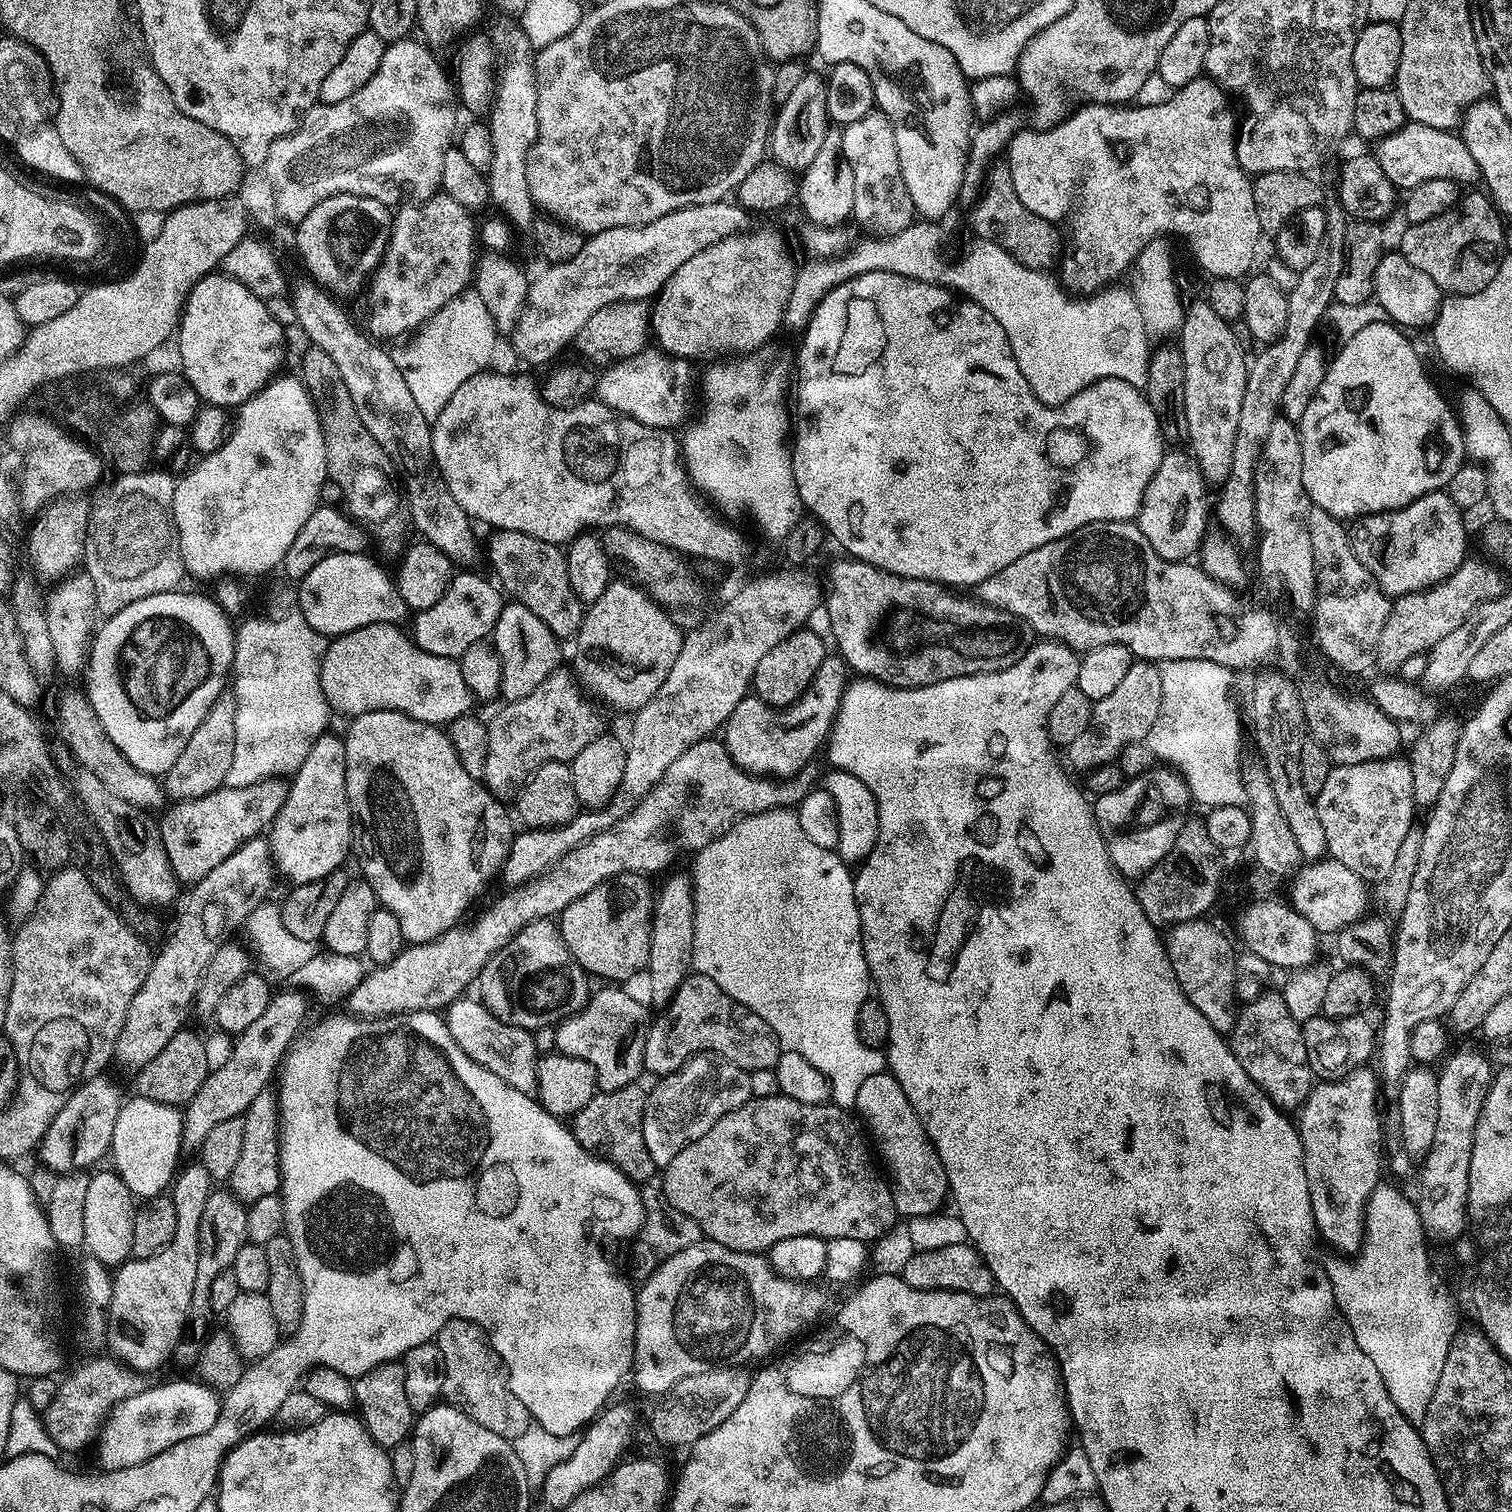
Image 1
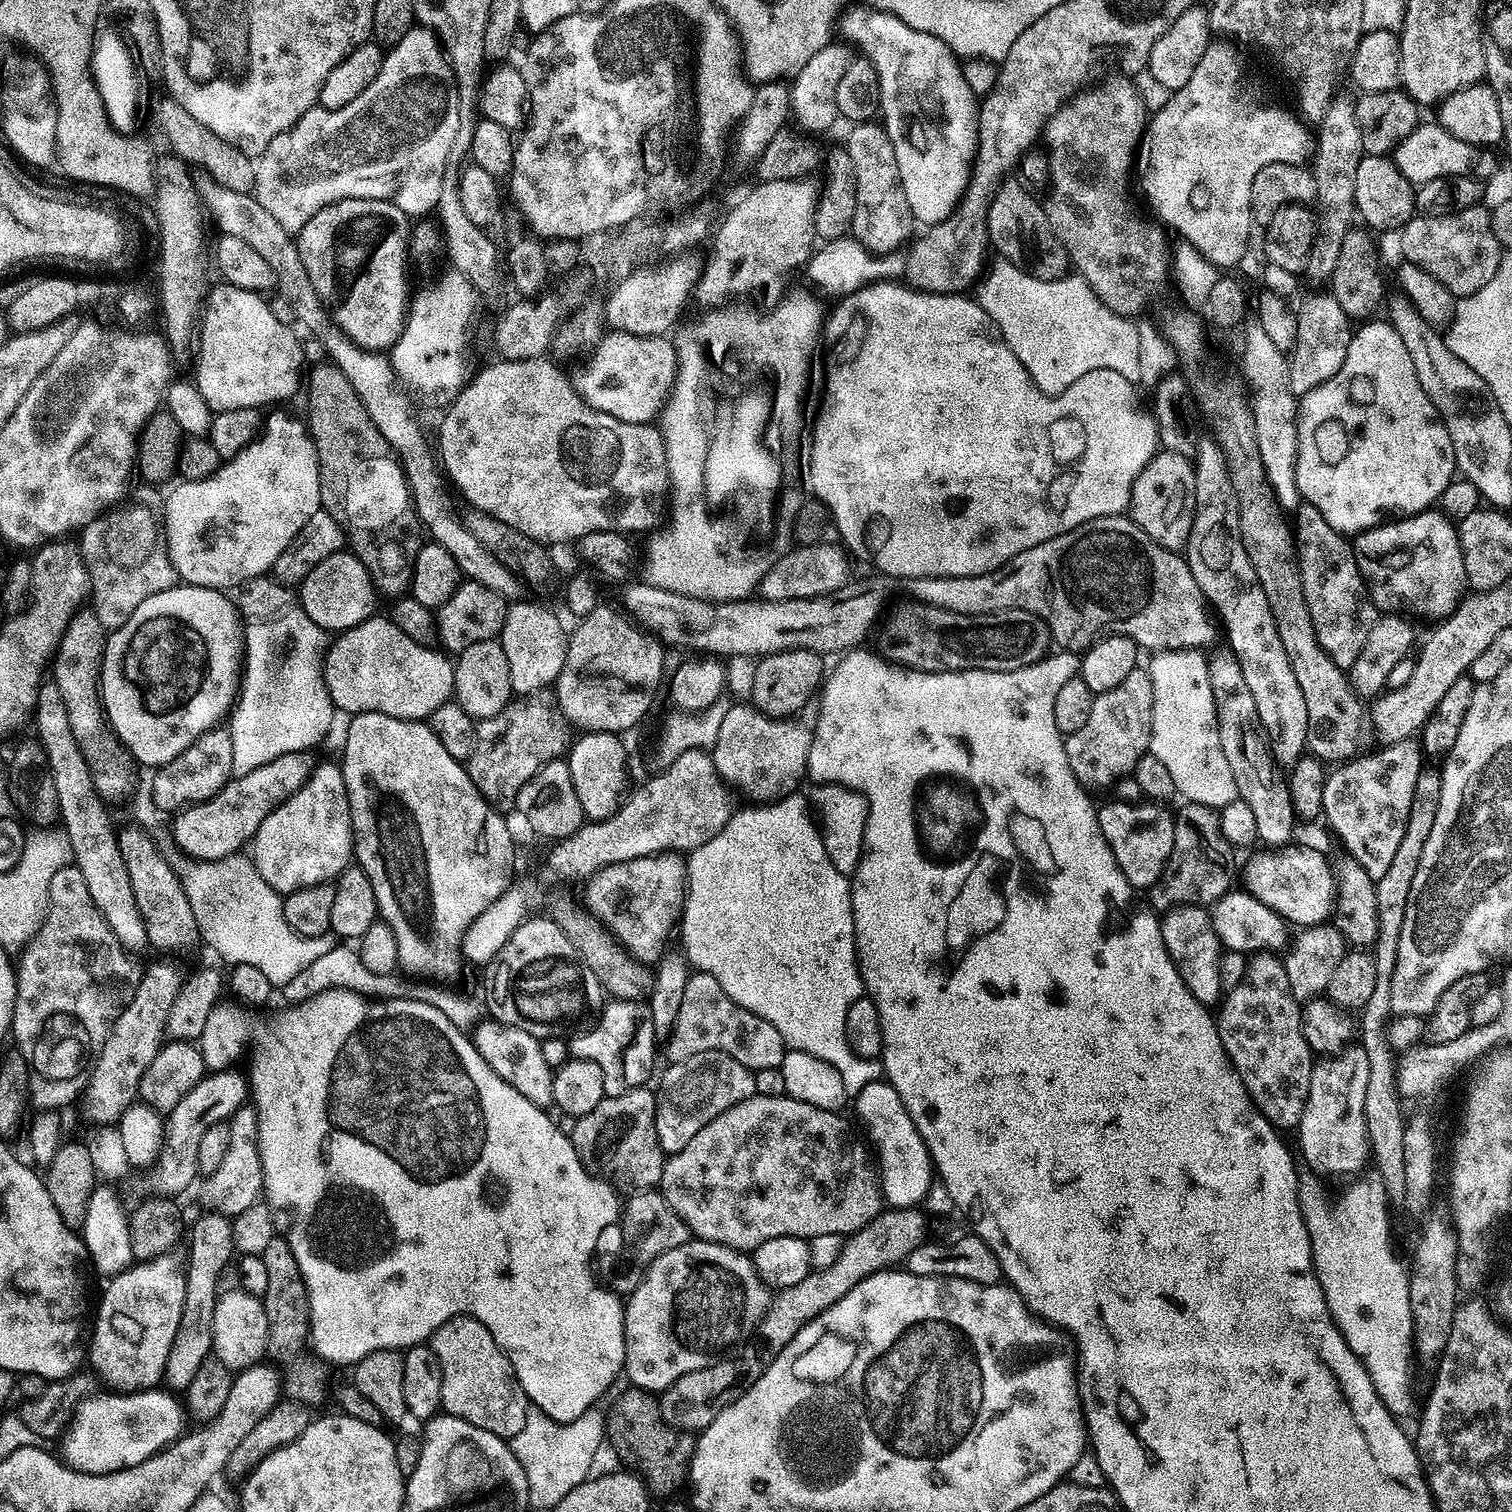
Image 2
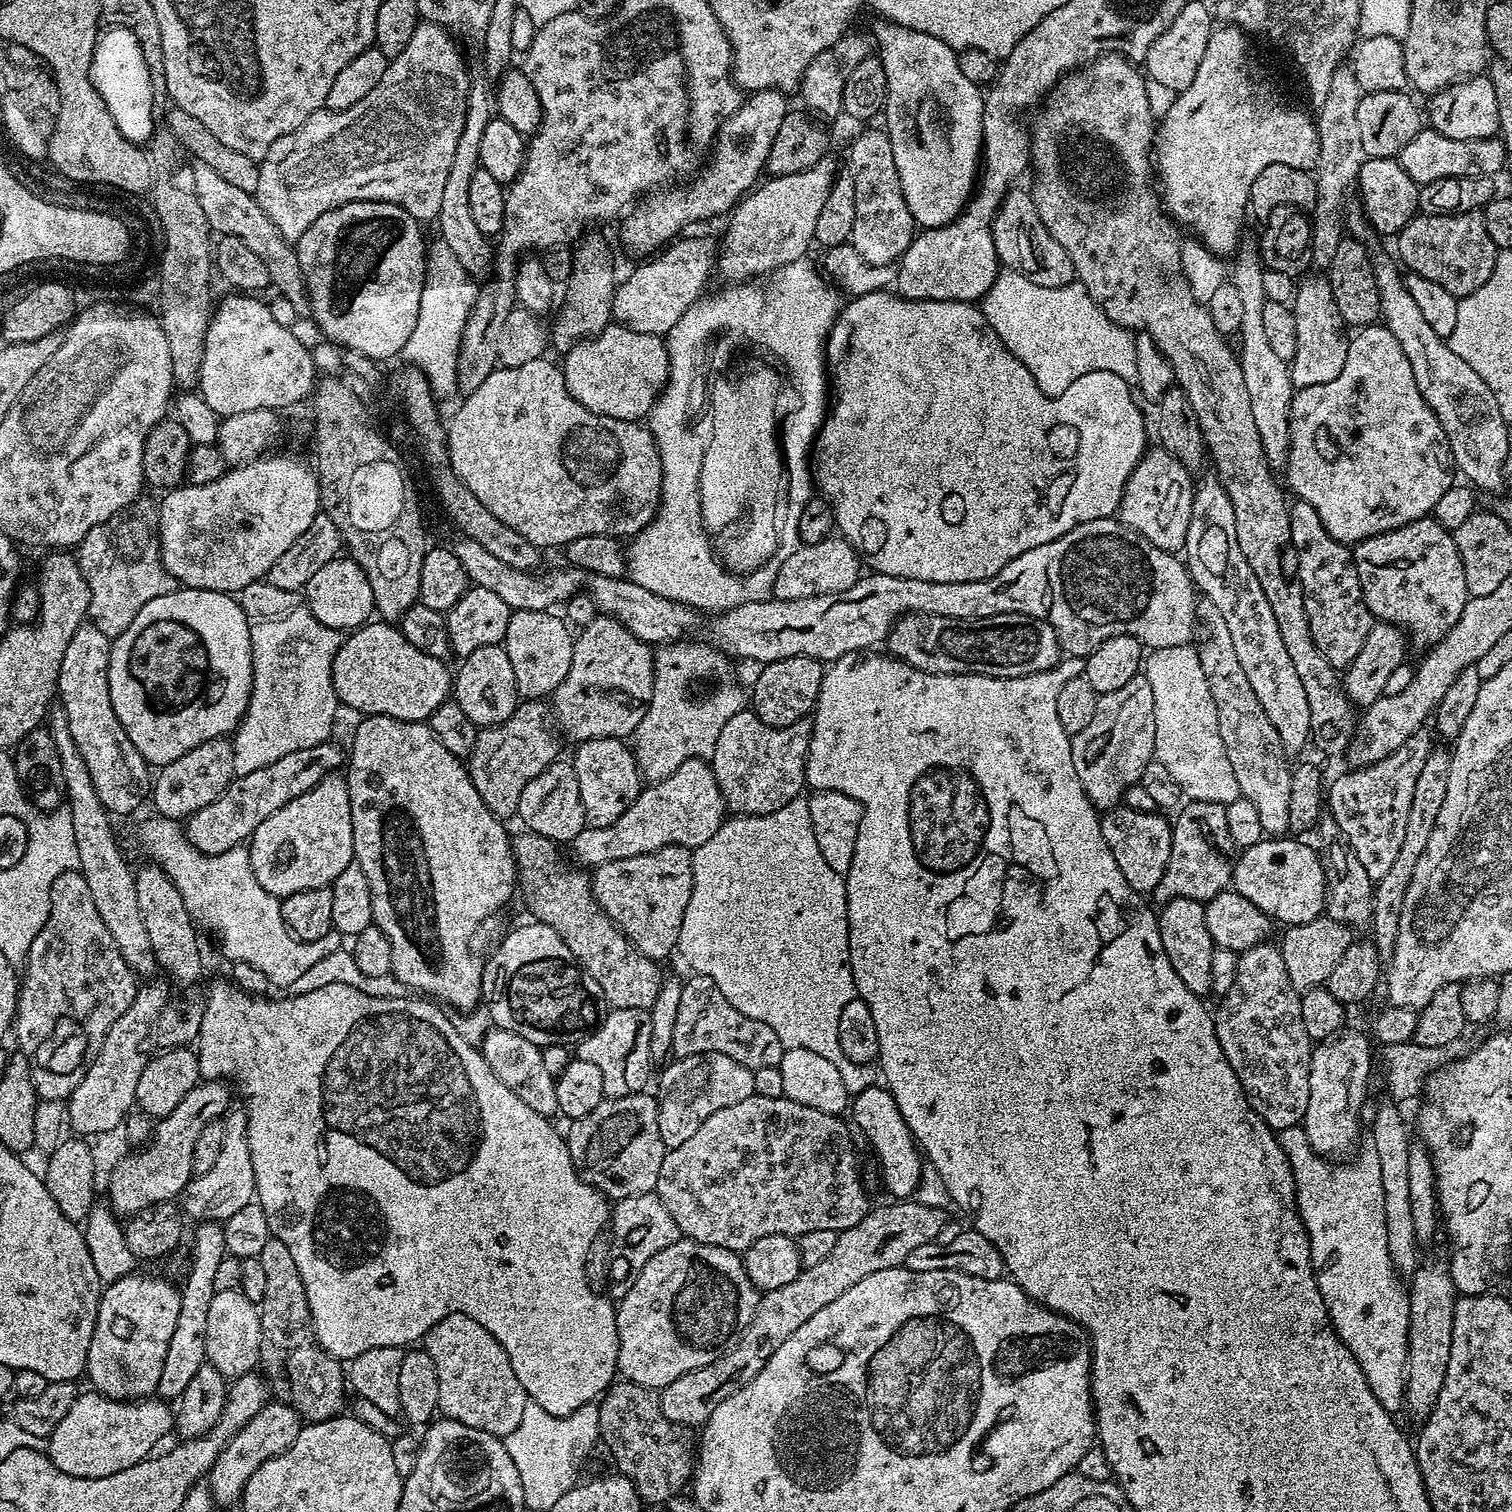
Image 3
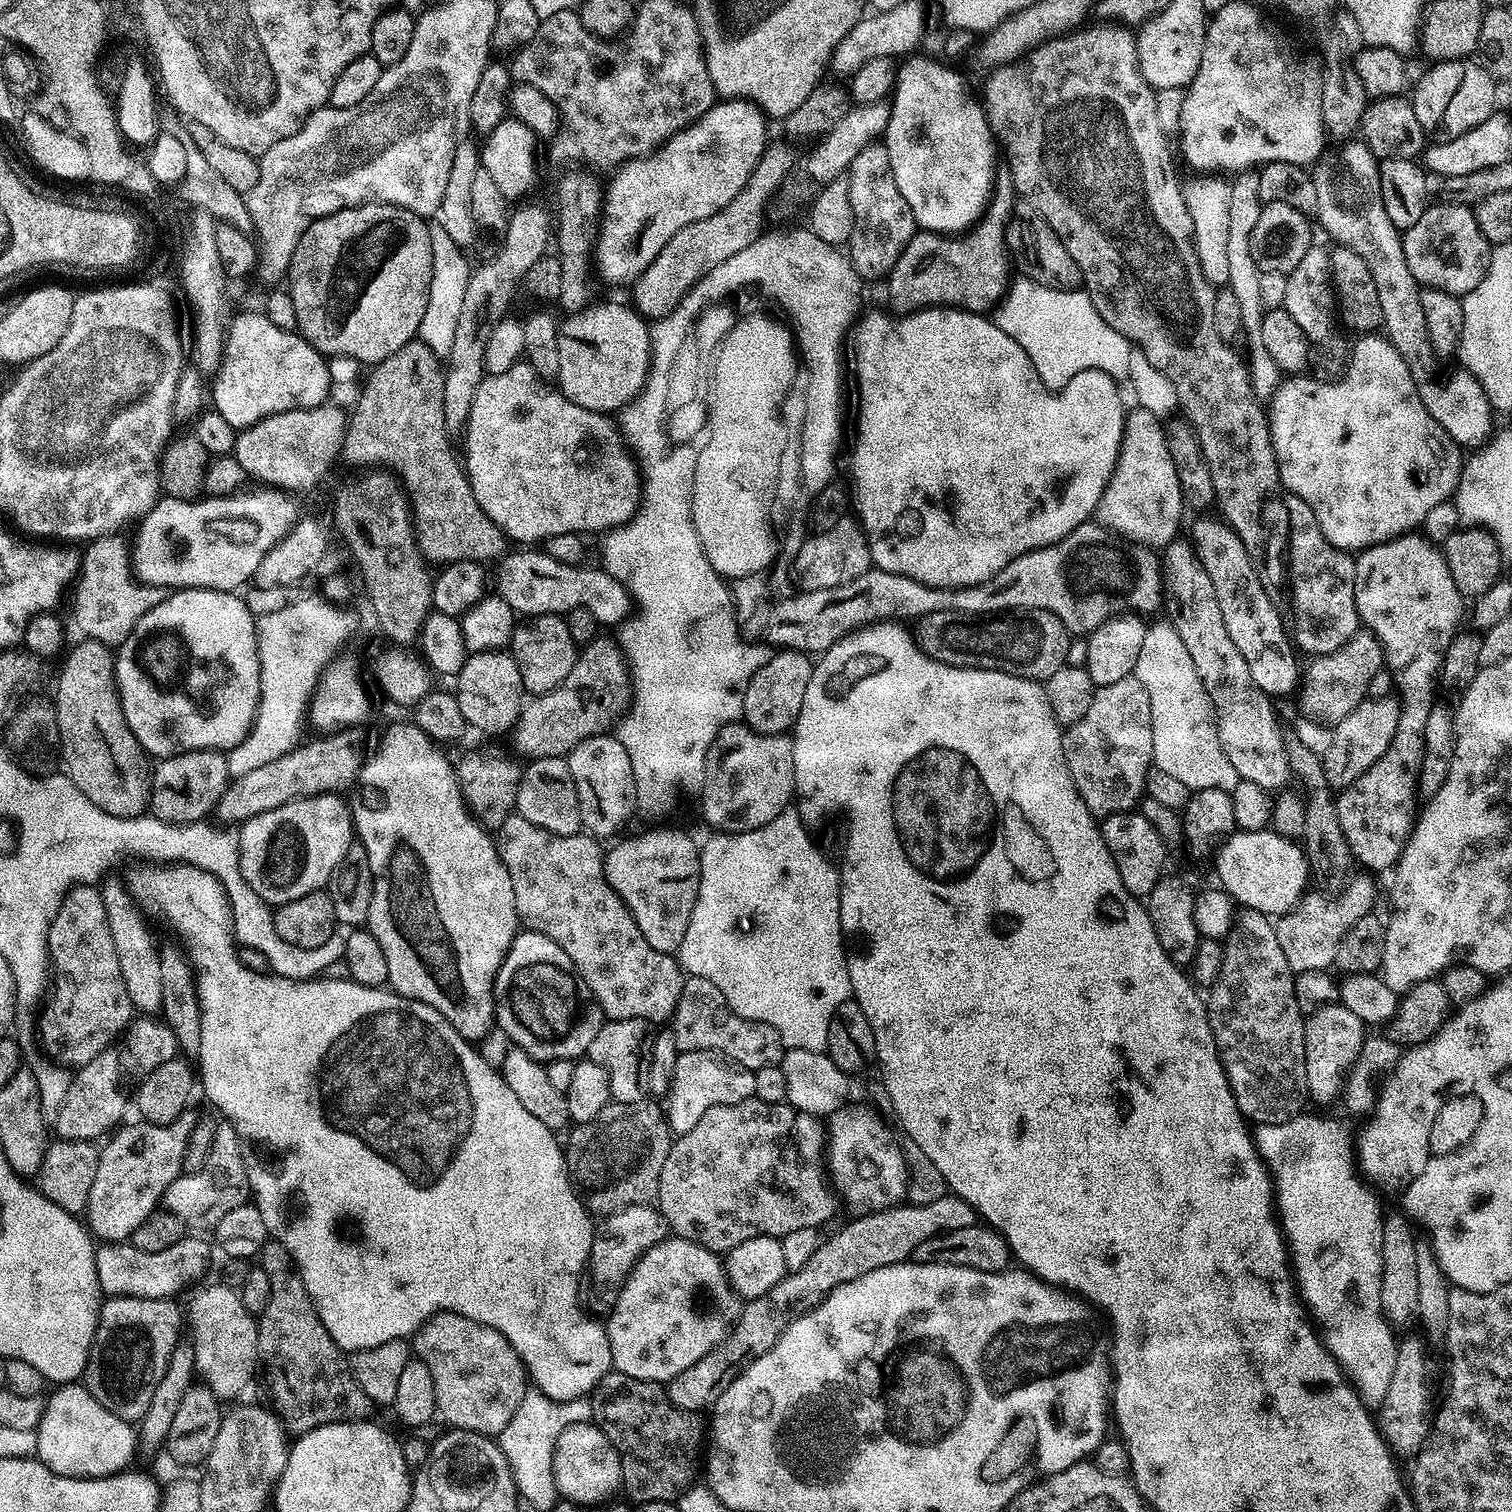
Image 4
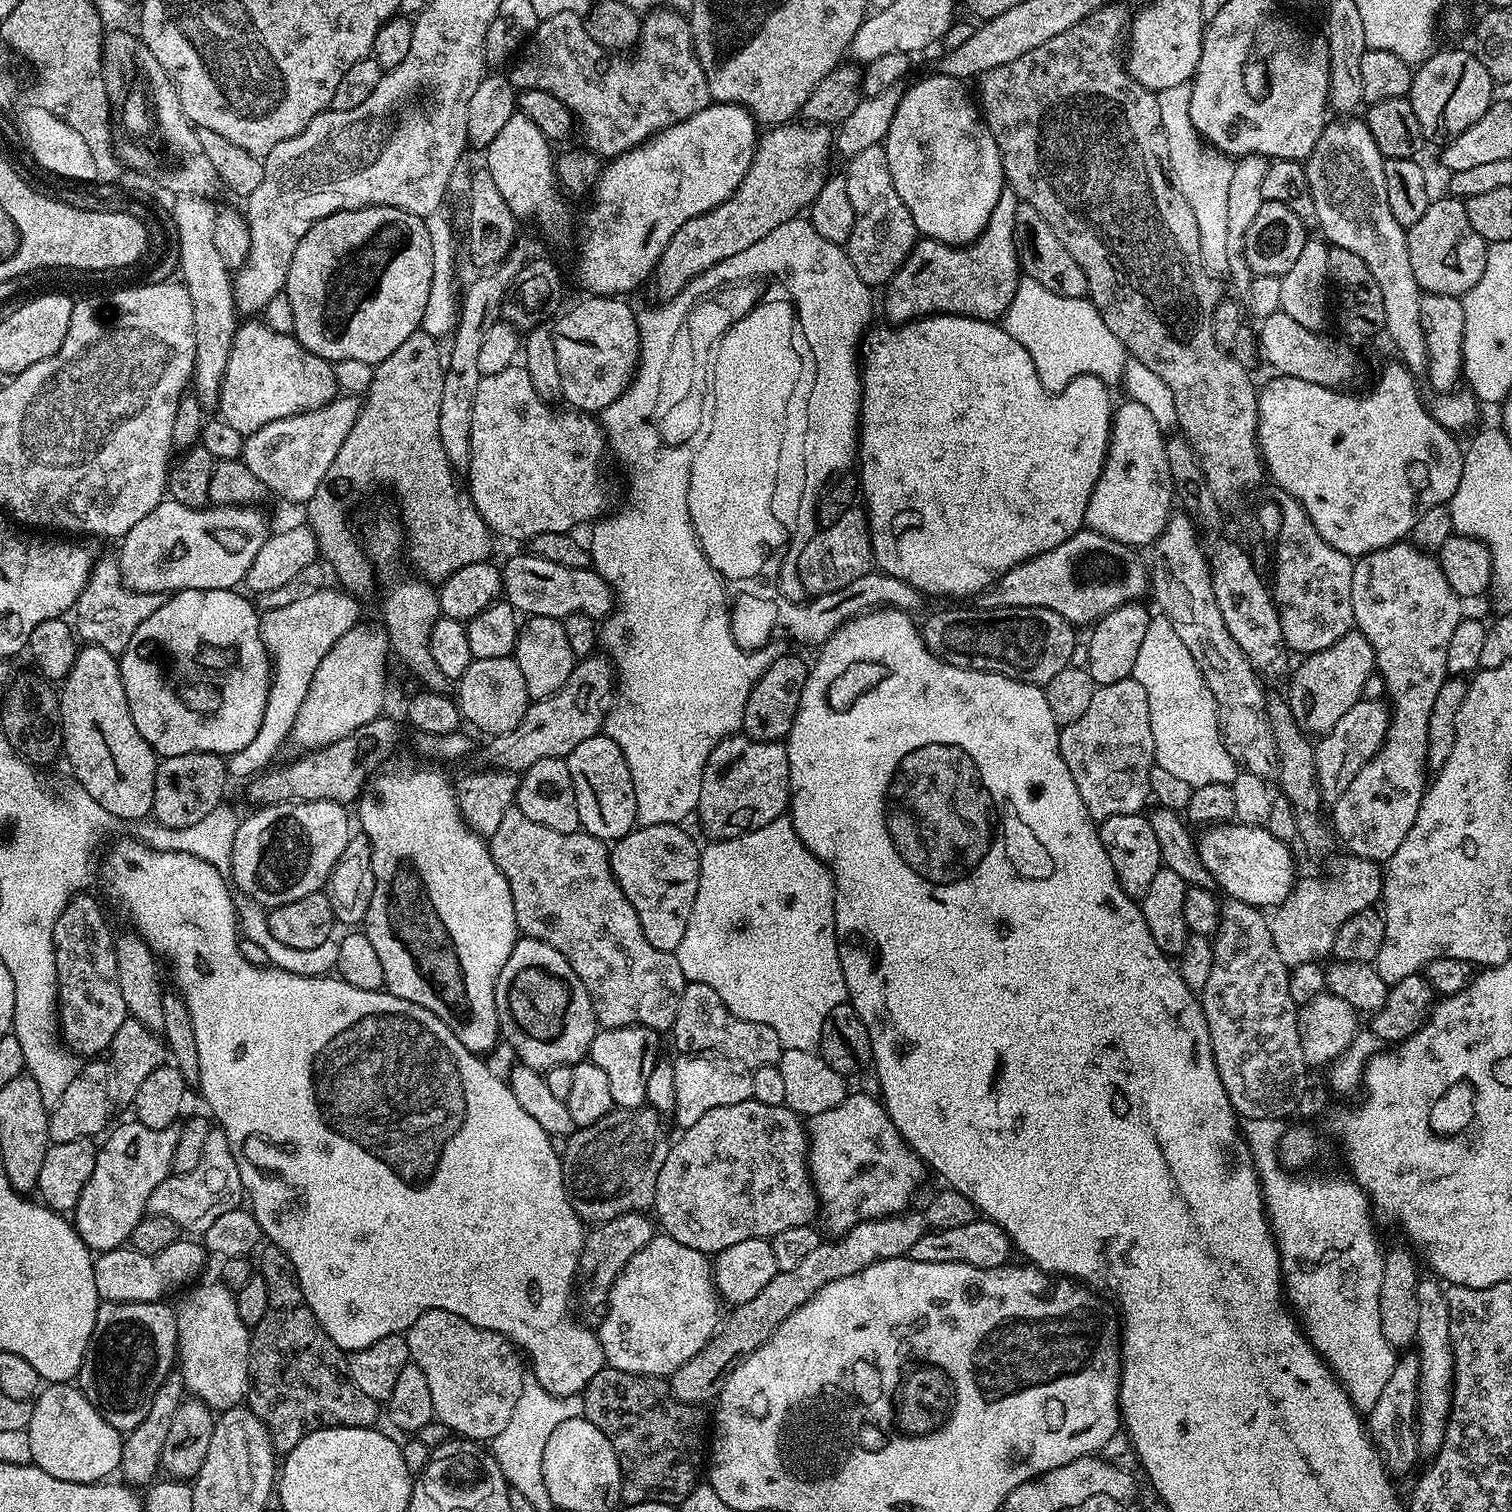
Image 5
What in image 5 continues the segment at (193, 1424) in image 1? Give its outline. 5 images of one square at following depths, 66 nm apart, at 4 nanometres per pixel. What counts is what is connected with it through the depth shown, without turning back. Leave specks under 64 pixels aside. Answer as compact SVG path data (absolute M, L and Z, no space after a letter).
M71 1383L48 1384L40 1390L26 1431L35 1467L59 1481L99 1483L107 1479L110 1472L115 1473L119 1469L123 1435L110 1426L79 1387Z

